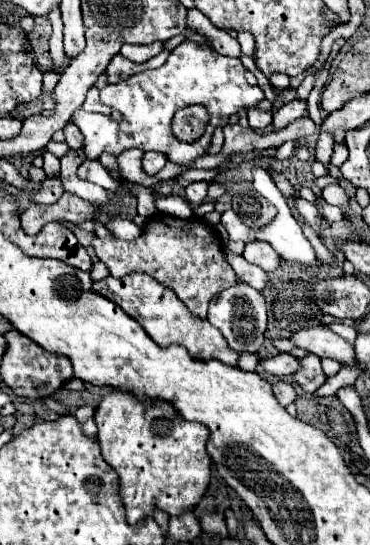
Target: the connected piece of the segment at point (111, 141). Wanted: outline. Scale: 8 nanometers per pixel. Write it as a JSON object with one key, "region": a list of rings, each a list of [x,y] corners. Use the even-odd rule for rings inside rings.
{"region":[[[184,41],[170,53],[168,61],[162,67],[146,69],[146,71],[136,73],[136,75],[124,79],[122,83],[116,83],[116,85],[106,85],[100,91],[100,99],[102,99],[104,105],[108,105],[112,109],[110,115],[88,113],[82,107],[72,113],[72,123],[84,135],[84,153],[86,153],[88,159],[98,159],[98,155],[102,151],[112,153],[112,155],[120,155],[122,151],[136,147],[140,151],[160,151],[160,153],[166,153],[168,159],[178,163],[178,165],[190,165],[196,157],[206,153],[206,149],[208,149],[208,145],[212,141],[214,129],[216,127],[224,127],[228,123],[228,117],[234,115],[240,107],[258,105],[264,99],[264,91],[260,89],[260,85],[250,85],[244,79],[244,65],[240,63],[240,59],[222,57],[216,51],[212,51],[208,45],[196,45],[192,41]],[[194,103],[204,105],[208,109],[208,113],[210,113],[210,119],[208,119],[206,129],[204,129],[200,139],[196,139],[192,143],[184,143],[184,141],[178,141],[176,135],[172,133],[172,119],[174,119],[174,113],[178,109],[184,109],[184,107],[194,105]]]}

